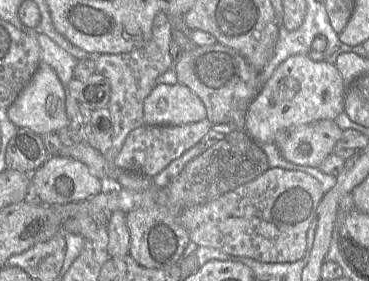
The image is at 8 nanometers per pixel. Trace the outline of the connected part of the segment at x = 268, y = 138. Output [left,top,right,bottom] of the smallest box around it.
[244,55,347,144]

